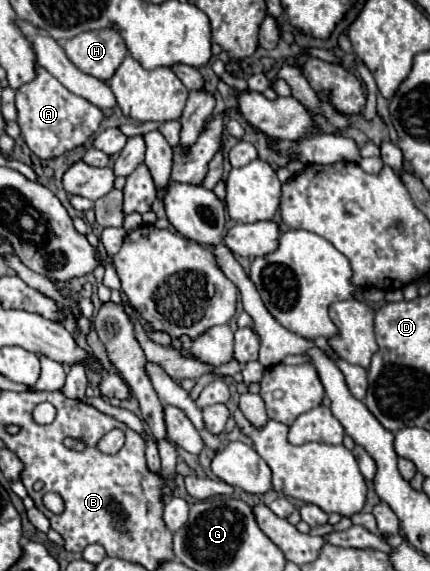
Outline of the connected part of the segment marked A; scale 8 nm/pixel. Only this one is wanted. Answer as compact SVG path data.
M36 65L36 77L16 91L16 109L20 133L28 149L42 161L60 157L66 151L84 145L88 137L98 131L104 119L96 105L70 93L54 75L50 75L46 69L40 69L40 65Z

